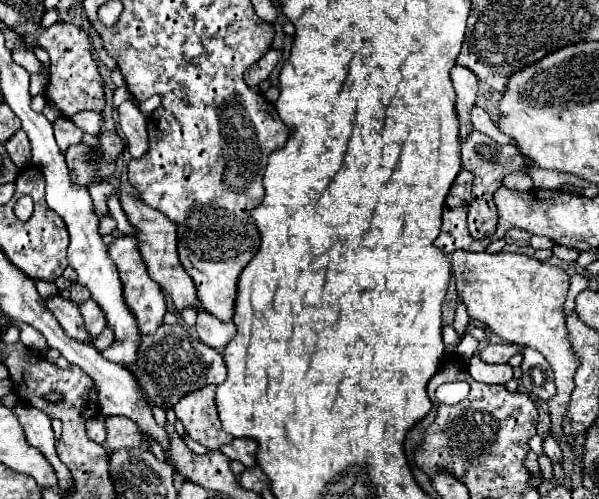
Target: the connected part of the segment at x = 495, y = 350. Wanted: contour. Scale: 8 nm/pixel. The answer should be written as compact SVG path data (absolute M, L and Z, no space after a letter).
M488 344L484 350L478 352L478 358L488 364L506 364L510 356L518 354L522 346L512 346L512 344Z

